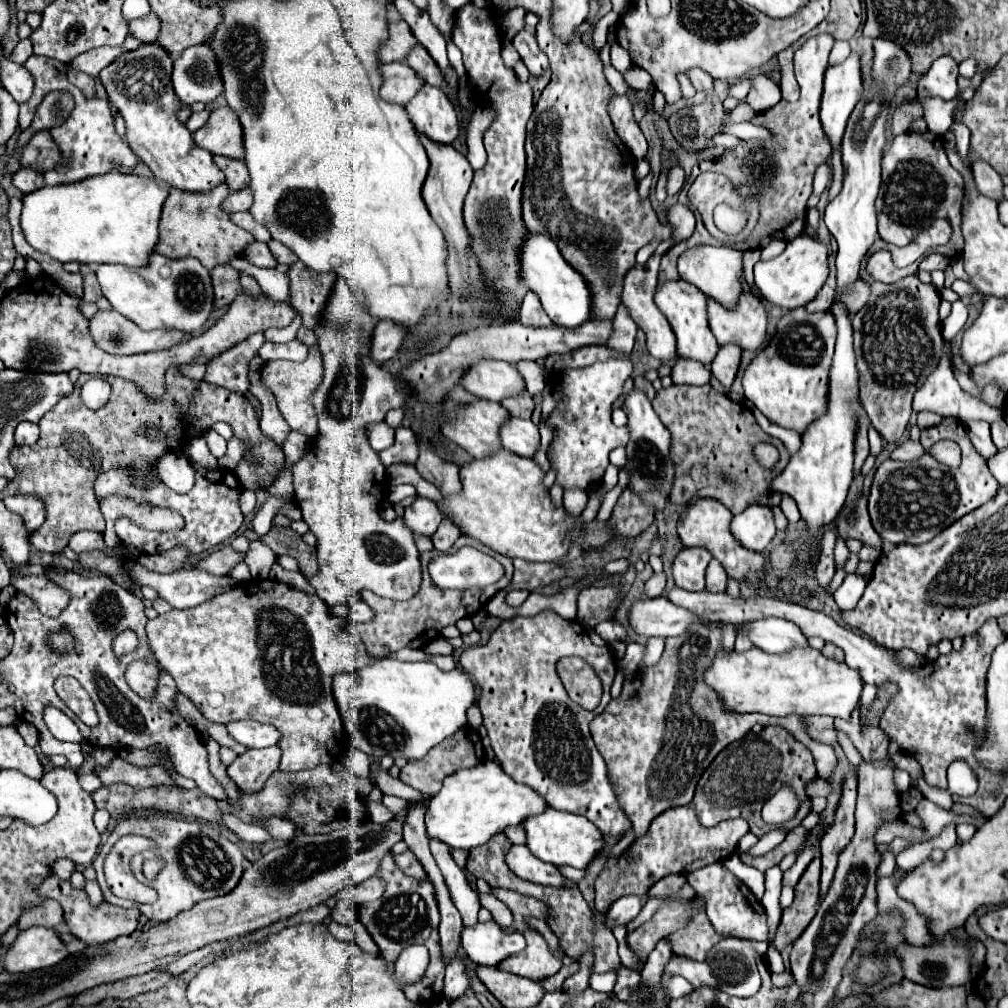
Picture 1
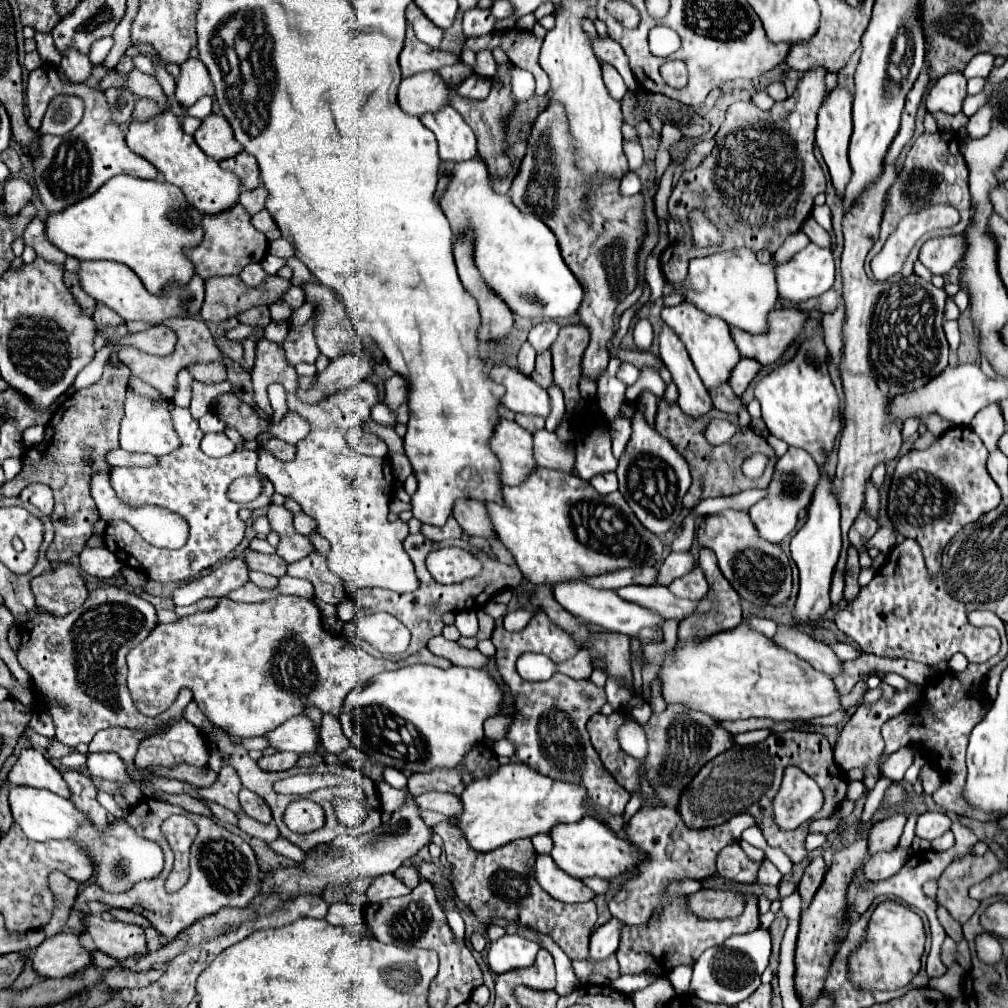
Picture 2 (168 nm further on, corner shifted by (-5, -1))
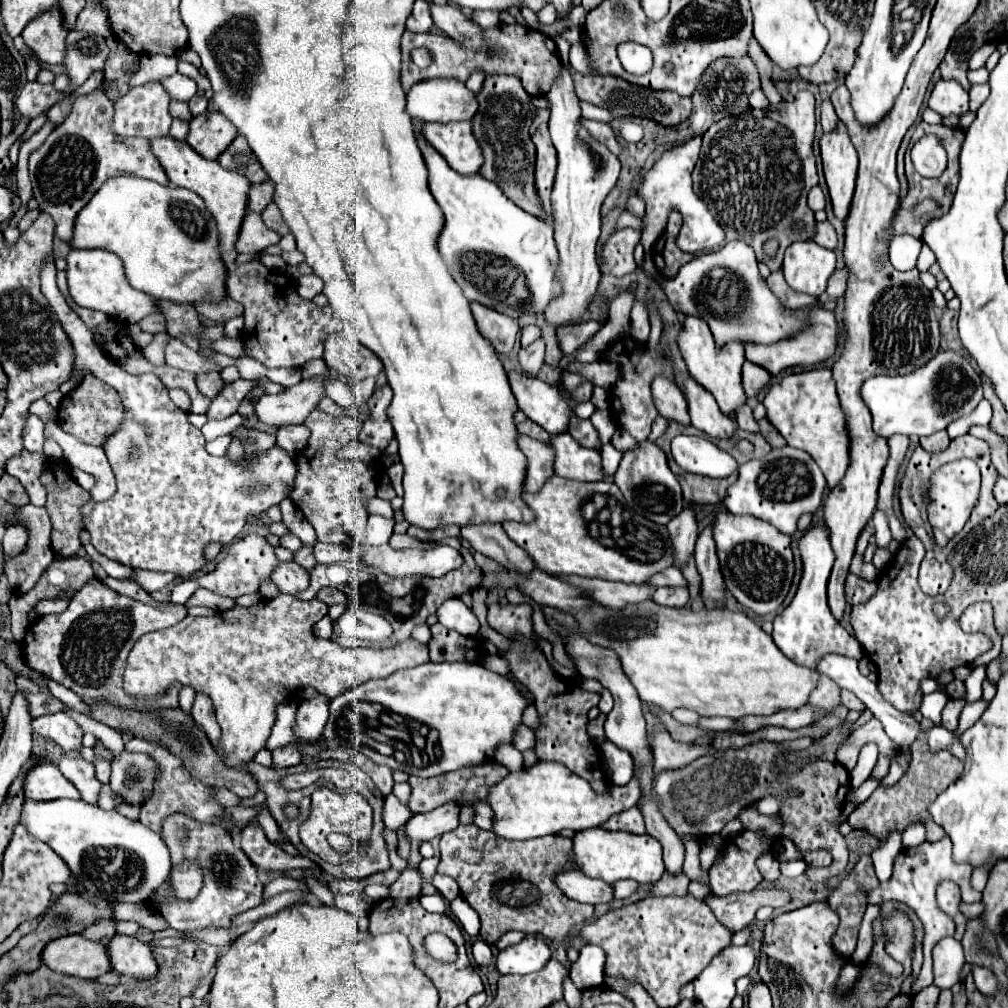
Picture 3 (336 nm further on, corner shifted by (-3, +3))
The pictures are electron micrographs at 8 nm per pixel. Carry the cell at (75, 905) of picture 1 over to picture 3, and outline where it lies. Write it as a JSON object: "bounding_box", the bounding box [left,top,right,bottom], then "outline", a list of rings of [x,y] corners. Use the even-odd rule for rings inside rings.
{"bounding_box":[108,934,158,980],"outline":[[[116,934],[108,944],[108,956],[112,960],[112,968],[118,970],[120,976],[148,980],[158,972],[152,950],[132,936]]]}

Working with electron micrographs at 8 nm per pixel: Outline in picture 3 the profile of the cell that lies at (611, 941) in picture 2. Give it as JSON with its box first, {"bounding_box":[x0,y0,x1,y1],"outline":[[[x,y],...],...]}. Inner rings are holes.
{"bounding_box":[570,946,604,990],"outline":[[[582,946],[580,958],[570,966],[570,980],[578,990],[604,984],[604,952],[596,946]]]}

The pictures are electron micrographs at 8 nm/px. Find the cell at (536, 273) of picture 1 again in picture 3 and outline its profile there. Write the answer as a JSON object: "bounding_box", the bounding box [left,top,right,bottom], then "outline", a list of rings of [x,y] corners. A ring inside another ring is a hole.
{"bounding_box":[412,118,560,320],"outline":[[[412,118],[412,124],[428,166],[430,192],[444,214],[438,250],[464,296],[470,302],[478,302],[514,320],[526,312],[544,312],[548,300],[560,294],[560,286],[554,280],[558,252],[552,240],[552,226],[512,204],[496,184],[490,184],[480,174],[460,176],[448,166],[444,156],[430,148],[430,144],[420,136],[422,120]],[[502,266],[510,268],[508,276],[498,272]]]}

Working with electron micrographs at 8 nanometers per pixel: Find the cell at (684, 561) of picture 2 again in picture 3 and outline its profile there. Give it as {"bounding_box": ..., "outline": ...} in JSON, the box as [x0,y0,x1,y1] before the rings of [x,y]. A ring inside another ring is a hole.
{"bounding_box":[668,506,698,566],"outline":[[[684,506],[682,512],[672,522],[668,522],[668,532],[676,548],[676,566],[680,566],[694,554],[694,542],[698,538],[696,512]]]}

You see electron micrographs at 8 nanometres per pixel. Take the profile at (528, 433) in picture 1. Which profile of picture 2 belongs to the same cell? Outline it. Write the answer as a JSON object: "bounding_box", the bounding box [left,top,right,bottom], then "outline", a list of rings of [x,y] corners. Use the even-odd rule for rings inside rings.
{"bounding_box":[534,430,574,470],"outline":[[[536,430],[534,432],[534,460],[538,466],[556,470],[574,470],[574,450],[556,438],[554,432]]]}

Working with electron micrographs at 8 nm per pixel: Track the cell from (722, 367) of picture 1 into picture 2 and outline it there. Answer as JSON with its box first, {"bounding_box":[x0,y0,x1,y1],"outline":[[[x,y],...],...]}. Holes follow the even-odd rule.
{"bounding_box":[728,358,760,396],"outline":[[[740,358],[740,362],[734,366],[728,384],[732,386],[736,396],[742,396],[742,392],[746,390],[746,386],[752,382],[752,378],[756,376],[756,372],[760,370],[760,364],[752,358]]]}

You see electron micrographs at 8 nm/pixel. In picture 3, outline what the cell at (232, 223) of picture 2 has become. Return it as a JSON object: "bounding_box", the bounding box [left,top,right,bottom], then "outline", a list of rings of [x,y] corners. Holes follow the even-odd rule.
{"bounding_box":[236,212,280,252],"outline":[[[248,212],[248,216],[244,218],[244,228],[240,230],[240,240],[236,242],[236,250],[238,252],[262,252],[272,244],[280,242],[280,234],[270,230],[260,214],[256,212]]]}

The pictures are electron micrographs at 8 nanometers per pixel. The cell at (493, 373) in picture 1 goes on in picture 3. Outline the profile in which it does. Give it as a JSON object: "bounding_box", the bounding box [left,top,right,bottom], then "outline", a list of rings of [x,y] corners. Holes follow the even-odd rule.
{"bounding_box":[508,372,572,434],"outline":[[[522,372],[508,374],[512,392],[518,400],[518,408],[548,434],[568,432],[572,408],[562,400],[556,384],[546,384],[538,378],[524,376]]]}

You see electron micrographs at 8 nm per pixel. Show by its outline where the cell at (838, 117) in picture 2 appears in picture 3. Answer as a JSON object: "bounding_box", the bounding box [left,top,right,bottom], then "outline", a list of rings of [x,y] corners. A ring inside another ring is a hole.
{"bounding_box":[820,122,858,222],"outline":[[[842,122],[838,124],[836,132],[822,136],[820,150],[822,150],[822,166],[834,214],[840,222],[844,222],[854,194],[858,154],[852,142],[848,140],[848,132]]]}

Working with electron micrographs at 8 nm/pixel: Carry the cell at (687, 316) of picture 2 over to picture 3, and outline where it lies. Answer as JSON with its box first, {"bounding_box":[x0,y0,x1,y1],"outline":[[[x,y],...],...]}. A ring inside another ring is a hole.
{"bounding_box":[678,316,746,416],"outline":[[[686,316],[686,322],[682,326],[682,332],[678,334],[678,346],[680,352],[684,356],[684,362],[688,366],[688,372],[692,374],[692,378],[706,388],[718,402],[722,414],[730,416],[734,414],[742,404],[746,404],[746,394],[742,388],[742,364],[744,364],[744,346],[742,344],[726,344],[722,350],[716,348],[714,340],[712,340],[712,332],[708,328],[708,324],[700,318],[694,316]]]}

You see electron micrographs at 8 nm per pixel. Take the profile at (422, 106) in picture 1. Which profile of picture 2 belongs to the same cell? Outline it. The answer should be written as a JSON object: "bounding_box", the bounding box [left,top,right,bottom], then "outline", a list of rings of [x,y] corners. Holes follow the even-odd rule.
{"bounding_box":[420,106,476,162],"outline":[[[444,106],[438,112],[428,112],[420,116],[420,120],[428,130],[434,132],[442,160],[464,162],[476,156],[474,132],[452,106]]]}

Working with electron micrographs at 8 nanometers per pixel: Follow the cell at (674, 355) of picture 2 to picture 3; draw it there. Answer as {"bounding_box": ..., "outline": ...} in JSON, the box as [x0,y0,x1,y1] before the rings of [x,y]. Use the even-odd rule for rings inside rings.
{"bounding_box":[686,378,736,438],"outline":[[[688,378],[686,380],[686,400],[688,412],[692,418],[692,426],[706,432],[712,438],[732,438],[736,432],[736,424],[716,408],[716,400],[710,392],[700,390],[700,386]]]}

